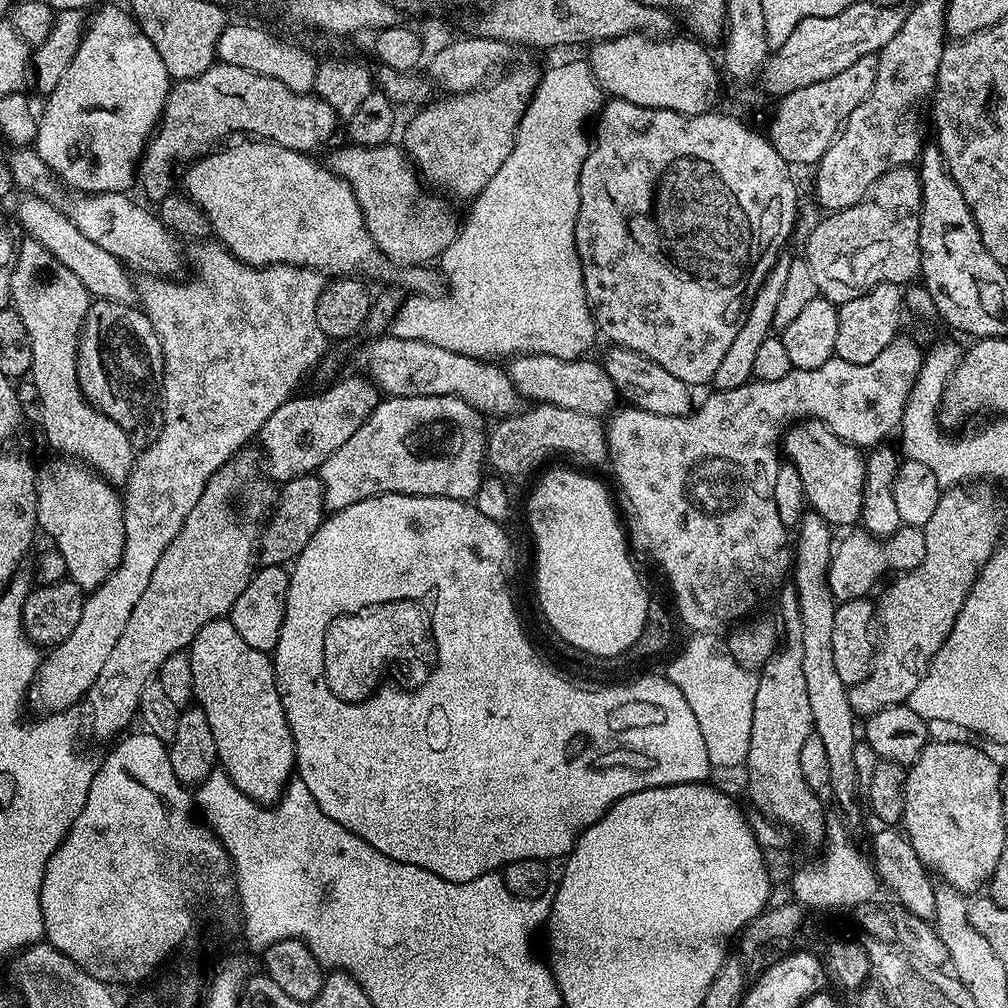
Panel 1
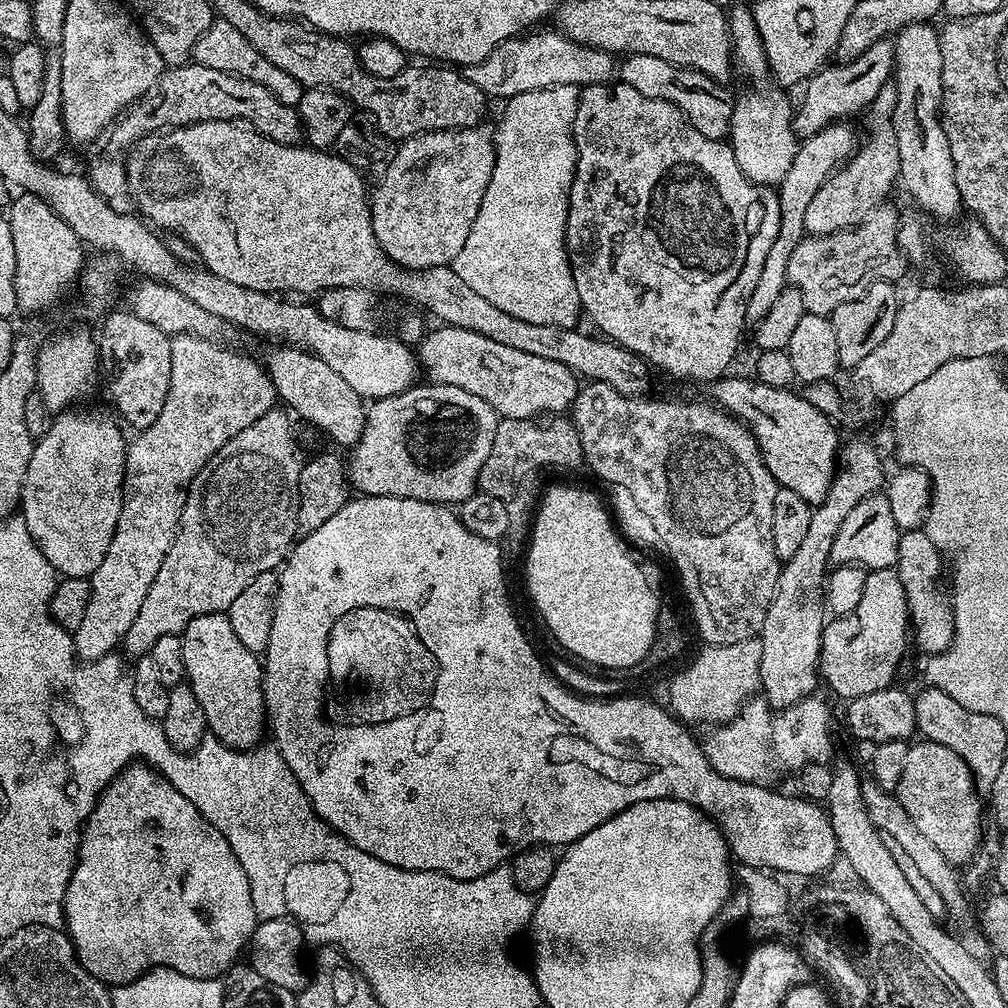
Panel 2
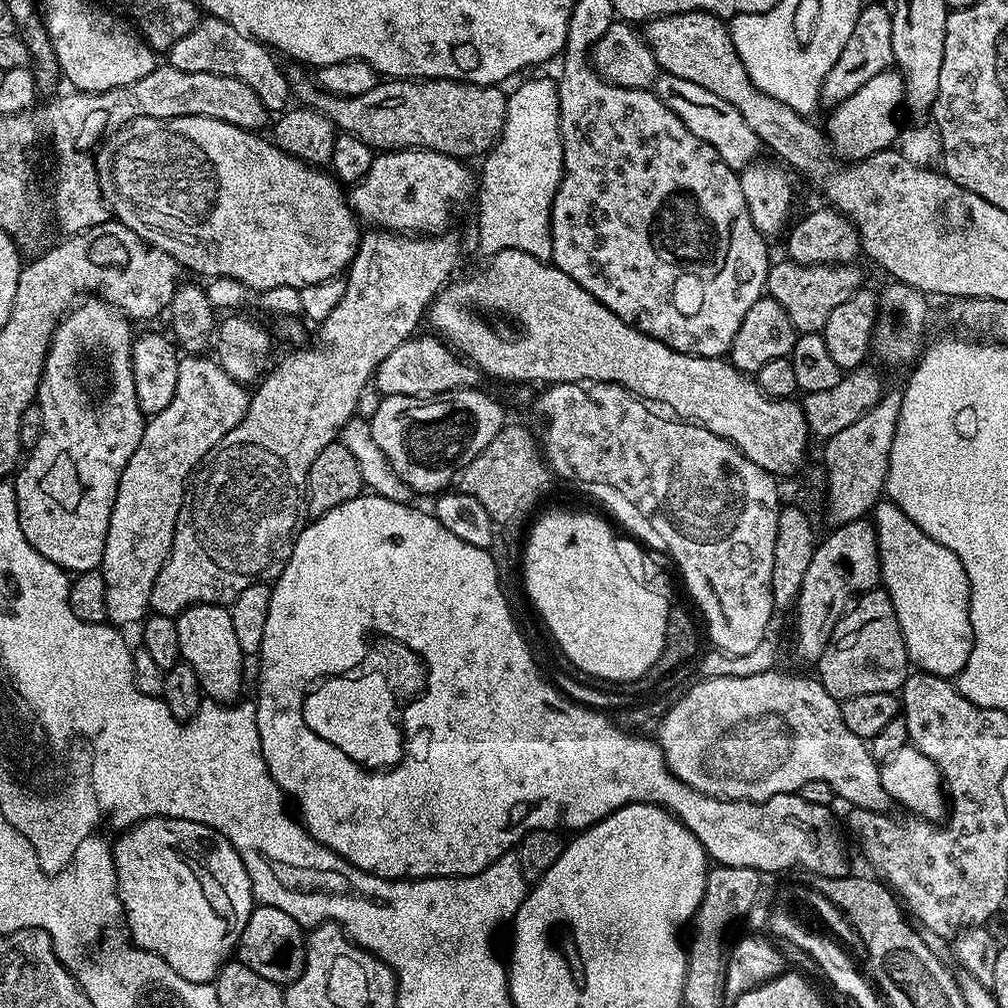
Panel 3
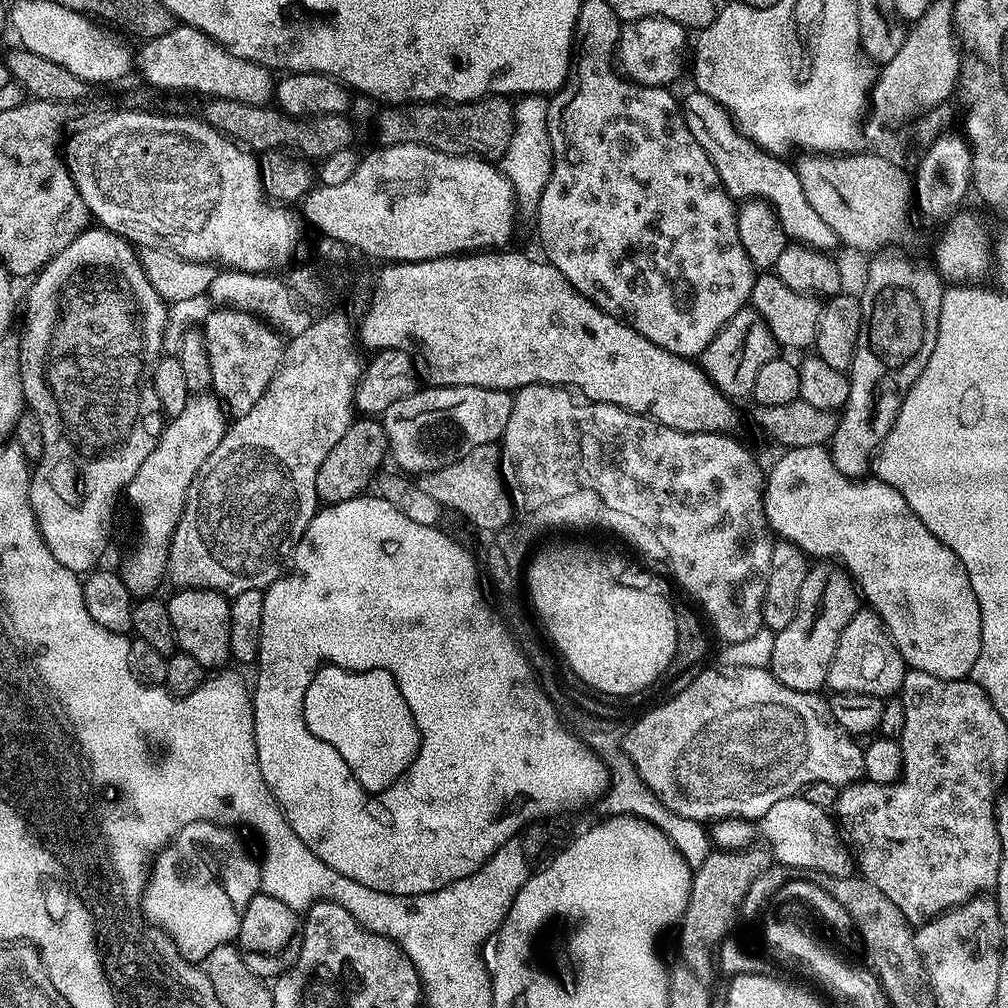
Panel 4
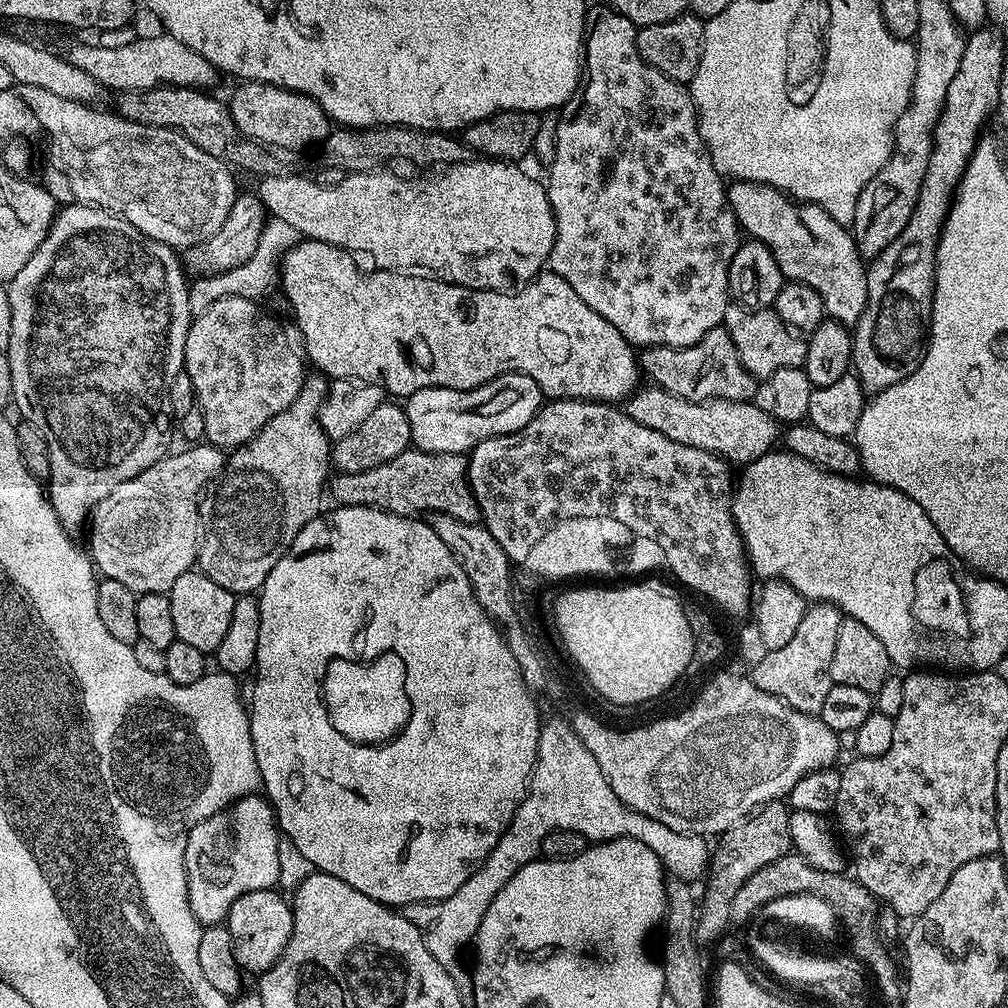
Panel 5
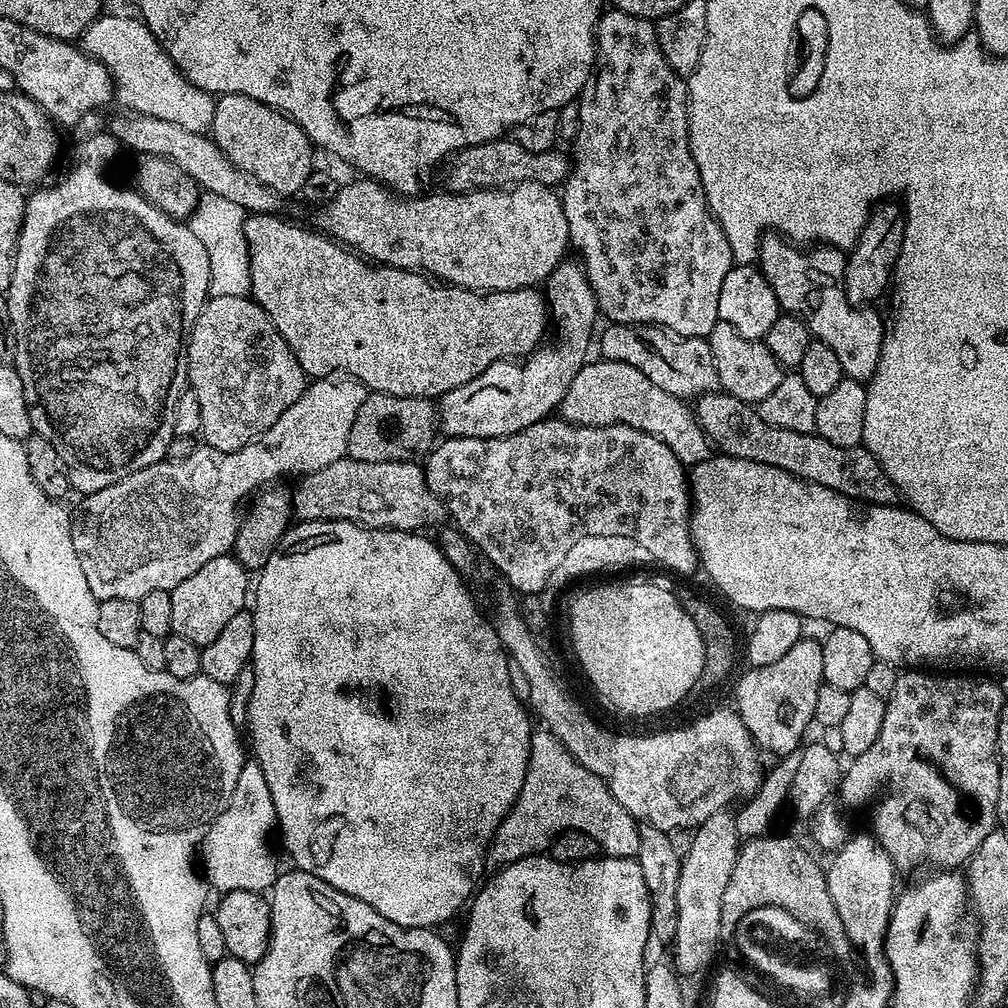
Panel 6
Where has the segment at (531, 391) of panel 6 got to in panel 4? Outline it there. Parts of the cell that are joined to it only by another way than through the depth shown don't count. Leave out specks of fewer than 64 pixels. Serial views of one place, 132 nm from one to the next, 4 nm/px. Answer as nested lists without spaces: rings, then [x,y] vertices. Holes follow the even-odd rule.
[[[424,386],[408,396],[398,398],[394,406],[390,406],[382,413],[382,423],[386,430],[391,459],[396,459],[397,466],[401,468],[397,469],[401,473],[419,474],[433,472],[442,466],[450,466],[450,462],[470,454],[474,446],[496,444],[504,435],[506,422],[510,422],[513,399],[513,393],[503,388],[479,388],[478,386],[458,386],[457,388]]]

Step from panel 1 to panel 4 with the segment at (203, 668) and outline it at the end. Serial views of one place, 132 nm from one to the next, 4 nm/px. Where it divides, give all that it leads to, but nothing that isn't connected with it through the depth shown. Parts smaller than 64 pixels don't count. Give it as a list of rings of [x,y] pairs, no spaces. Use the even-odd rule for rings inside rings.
[[[180,588],[166,600],[170,610],[170,623],[174,625],[174,638],[179,651],[190,654],[205,670],[220,670],[229,663],[230,600],[209,588]]]

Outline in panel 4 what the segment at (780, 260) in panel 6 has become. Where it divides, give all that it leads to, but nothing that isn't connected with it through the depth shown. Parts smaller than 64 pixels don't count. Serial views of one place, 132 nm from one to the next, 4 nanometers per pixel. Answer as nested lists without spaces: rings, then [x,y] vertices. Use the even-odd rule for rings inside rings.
[[[695,90],[689,92],[689,96],[682,100],[686,126],[690,134],[698,138],[698,146],[706,150],[710,162],[714,162],[714,170],[718,170],[718,178],[733,201],[761,200],[768,204],[776,212],[778,222],[783,226],[789,241],[797,245],[821,254],[827,253],[827,248],[837,247],[834,230],[822,220],[814,206],[810,206],[806,190],[802,190],[799,171],[795,167],[791,168],[787,159],[773,156],[752,140],[747,140],[736,127],[732,116],[712,98]]]

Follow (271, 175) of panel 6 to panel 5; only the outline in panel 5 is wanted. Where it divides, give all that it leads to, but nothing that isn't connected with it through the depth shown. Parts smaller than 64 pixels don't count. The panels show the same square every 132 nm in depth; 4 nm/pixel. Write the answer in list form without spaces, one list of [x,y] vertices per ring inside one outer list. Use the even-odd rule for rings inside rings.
[[[246,80],[235,85],[232,100],[227,101],[234,126],[243,136],[257,140],[273,150],[285,148],[296,152],[299,148],[308,148],[311,144],[319,145],[330,131],[328,115],[310,98],[301,92],[279,88],[273,84],[260,84],[257,80]]]

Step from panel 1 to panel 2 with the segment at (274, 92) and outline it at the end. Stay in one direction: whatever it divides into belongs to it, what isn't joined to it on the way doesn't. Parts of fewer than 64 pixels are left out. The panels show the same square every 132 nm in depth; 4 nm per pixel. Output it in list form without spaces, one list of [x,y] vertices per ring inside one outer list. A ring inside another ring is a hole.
[[[195,62],[177,64],[161,72],[156,84],[150,86],[150,90],[146,90],[146,94],[142,94],[129,108],[124,109],[114,127],[107,133],[109,136],[104,149],[93,158],[92,165],[86,171],[87,179],[96,193],[114,210],[131,213],[134,197],[128,191],[125,160],[133,146],[151,132],[181,128],[203,120],[245,120],[249,126],[257,128],[266,138],[279,144],[299,145],[302,140],[299,111],[278,102],[278,98],[274,98],[266,86],[258,86],[258,82],[250,82],[229,72],[210,70]]]

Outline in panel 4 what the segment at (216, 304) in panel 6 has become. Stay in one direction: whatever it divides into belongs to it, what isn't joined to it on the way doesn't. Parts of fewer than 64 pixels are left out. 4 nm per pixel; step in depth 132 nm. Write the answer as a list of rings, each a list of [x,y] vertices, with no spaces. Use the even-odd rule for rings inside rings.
[[[220,306],[213,310],[203,322],[202,331],[206,344],[206,354],[210,360],[212,392],[216,399],[226,409],[229,417],[235,418],[250,414],[250,410],[254,410],[258,400],[266,394],[273,378],[278,374],[280,363],[284,361],[286,344],[281,333],[260,317],[227,306]]]

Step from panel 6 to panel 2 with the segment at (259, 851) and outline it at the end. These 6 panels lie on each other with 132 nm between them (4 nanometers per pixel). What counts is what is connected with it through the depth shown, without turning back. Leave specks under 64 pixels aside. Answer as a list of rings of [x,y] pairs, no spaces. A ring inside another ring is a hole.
[[[132,766],[116,777],[100,794],[92,813],[84,824],[79,835],[80,853],[76,855],[76,868],[72,871],[70,882],[64,895],[64,924],[66,935],[76,950],[76,956],[81,966],[95,980],[101,980],[106,986],[119,986],[137,980],[150,968],[173,968],[195,980],[211,980],[220,978],[227,973],[233,964],[237,963],[240,951],[249,947],[252,932],[256,929],[258,917],[254,910],[254,898],[250,894],[250,882],[246,878],[246,870],[242,870],[242,862],[234,854],[230,842],[202,818],[202,814],[182,794],[178,794],[175,786],[160,775],[151,766]]]

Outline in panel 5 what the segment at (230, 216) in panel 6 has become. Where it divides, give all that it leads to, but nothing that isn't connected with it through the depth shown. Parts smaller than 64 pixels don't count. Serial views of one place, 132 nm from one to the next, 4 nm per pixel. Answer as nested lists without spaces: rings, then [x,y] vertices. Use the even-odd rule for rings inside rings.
[[[271,217],[265,221],[265,227],[260,235],[258,247],[251,258],[242,266],[236,266],[234,270],[224,271],[220,275],[197,277],[189,285],[189,306],[194,316],[204,313],[214,302],[224,297],[244,297],[247,300],[258,300],[278,280],[279,263],[285,253],[292,249],[301,240],[301,235],[294,226],[288,225],[282,219]]]

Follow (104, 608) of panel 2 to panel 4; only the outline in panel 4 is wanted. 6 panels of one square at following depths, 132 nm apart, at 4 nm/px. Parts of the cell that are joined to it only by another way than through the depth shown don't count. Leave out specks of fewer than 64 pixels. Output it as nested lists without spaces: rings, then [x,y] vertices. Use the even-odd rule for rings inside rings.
[[[215,395],[189,399],[186,410],[167,421],[156,441],[155,450],[142,466],[138,466],[138,474],[134,474],[129,482],[126,496],[132,499],[140,511],[140,532],[144,538],[134,556],[135,561],[124,576],[124,585],[131,590],[133,597],[151,597],[155,593],[152,591],[159,586],[160,579],[165,579],[168,546],[182,518],[188,488],[194,482],[198,470],[202,470],[202,462],[206,462],[206,458],[214,454],[218,442],[222,442],[225,431],[226,414]]]

